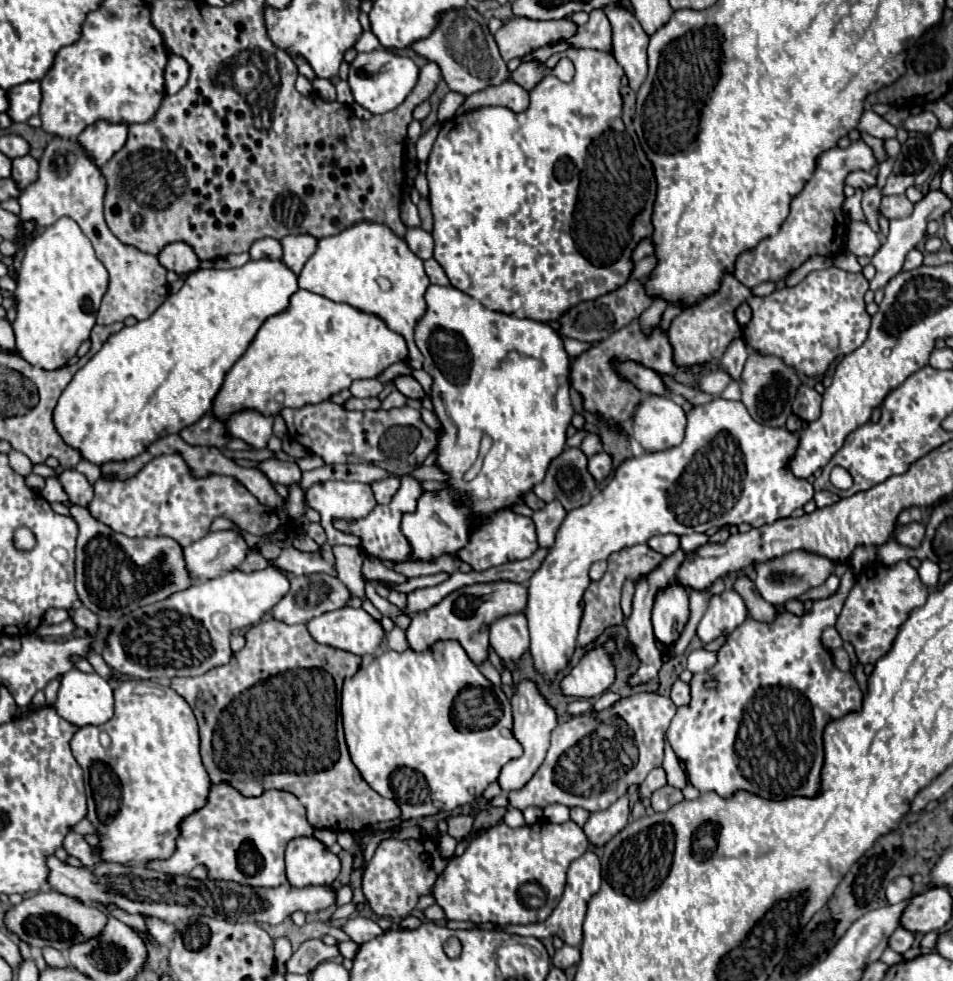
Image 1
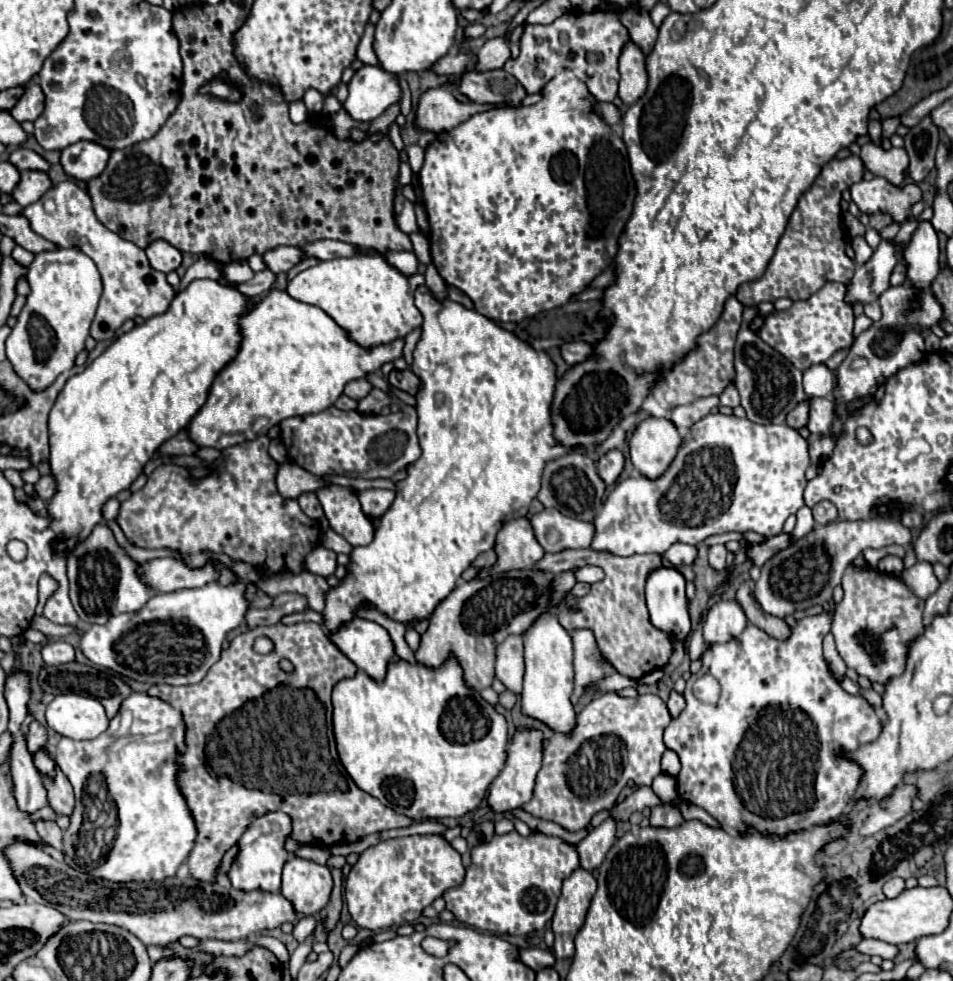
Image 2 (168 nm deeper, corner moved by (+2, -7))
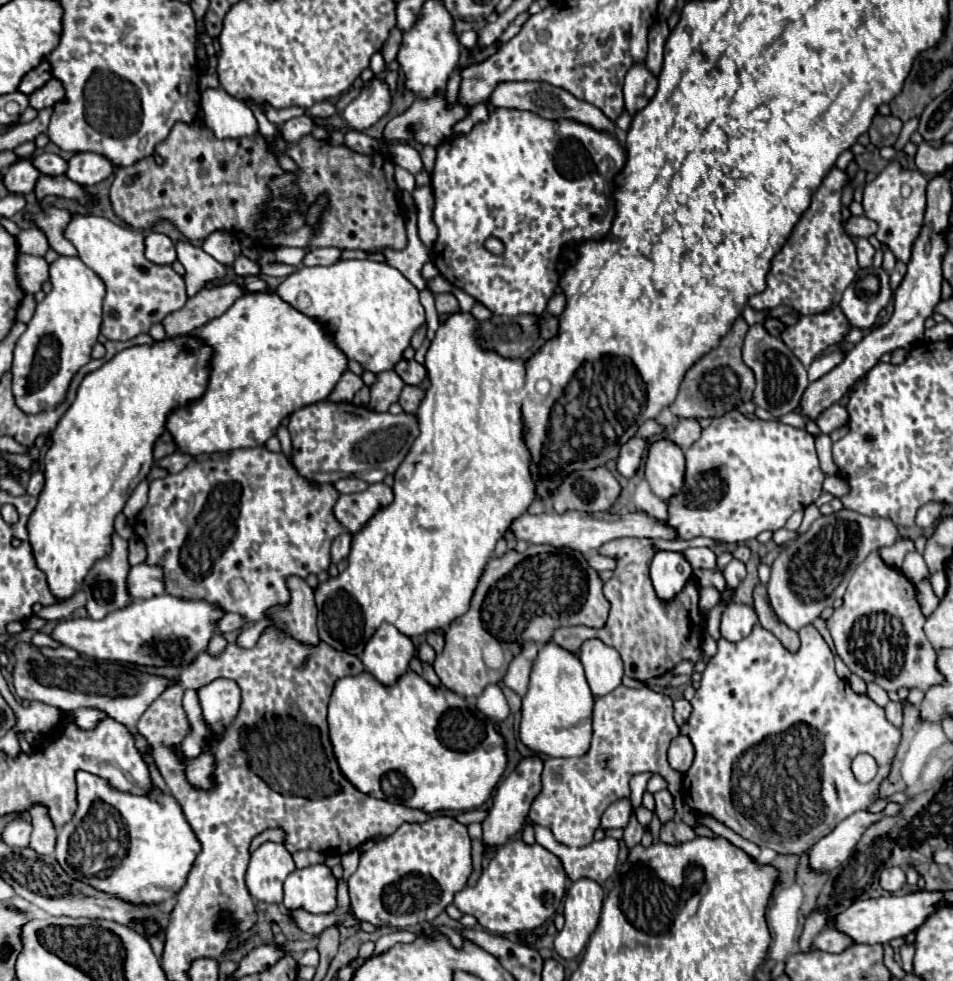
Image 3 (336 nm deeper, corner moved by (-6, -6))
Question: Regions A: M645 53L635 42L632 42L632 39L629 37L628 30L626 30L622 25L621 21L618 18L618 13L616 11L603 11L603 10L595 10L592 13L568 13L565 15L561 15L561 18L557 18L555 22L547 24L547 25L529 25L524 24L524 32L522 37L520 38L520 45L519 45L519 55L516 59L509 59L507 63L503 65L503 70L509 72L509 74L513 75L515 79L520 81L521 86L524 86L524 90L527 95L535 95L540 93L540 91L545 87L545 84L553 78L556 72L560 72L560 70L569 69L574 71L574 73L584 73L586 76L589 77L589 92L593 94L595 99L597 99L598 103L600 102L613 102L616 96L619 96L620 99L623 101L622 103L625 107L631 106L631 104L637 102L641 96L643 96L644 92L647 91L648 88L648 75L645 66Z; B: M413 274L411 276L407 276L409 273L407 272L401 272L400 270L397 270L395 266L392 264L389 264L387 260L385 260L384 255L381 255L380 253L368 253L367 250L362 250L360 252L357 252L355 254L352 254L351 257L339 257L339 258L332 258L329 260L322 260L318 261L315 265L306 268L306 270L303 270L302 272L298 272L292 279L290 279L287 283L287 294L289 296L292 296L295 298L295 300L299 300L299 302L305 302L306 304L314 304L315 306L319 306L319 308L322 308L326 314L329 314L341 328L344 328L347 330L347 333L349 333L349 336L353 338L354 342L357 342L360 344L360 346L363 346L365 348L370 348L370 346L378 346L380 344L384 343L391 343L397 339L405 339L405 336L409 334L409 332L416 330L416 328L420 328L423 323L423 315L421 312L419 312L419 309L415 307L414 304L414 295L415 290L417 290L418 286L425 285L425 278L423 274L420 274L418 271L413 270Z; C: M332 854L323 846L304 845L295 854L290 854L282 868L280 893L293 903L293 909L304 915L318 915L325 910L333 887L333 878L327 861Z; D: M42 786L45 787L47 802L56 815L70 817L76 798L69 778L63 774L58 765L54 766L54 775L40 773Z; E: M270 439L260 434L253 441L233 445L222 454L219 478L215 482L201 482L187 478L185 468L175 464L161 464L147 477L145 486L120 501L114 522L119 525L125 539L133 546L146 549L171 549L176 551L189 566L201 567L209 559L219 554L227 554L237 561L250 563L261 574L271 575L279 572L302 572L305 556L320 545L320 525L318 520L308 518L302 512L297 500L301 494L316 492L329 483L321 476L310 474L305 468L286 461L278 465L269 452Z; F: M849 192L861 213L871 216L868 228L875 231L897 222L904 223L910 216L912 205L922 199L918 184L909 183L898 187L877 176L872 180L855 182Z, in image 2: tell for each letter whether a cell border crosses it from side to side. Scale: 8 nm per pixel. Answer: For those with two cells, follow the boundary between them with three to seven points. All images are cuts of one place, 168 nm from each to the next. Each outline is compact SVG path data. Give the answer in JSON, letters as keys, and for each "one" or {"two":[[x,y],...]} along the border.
{"A":{"two":[[630,39],[624,45],[617,58],[617,71],[619,74],[617,83],[618,95]]},"B":"one","C":{"two":[[295,854],[310,859],[325,865]]},"D":"one","E":{"two":[[279,465],[275,474],[276,490],[283,497],[296,500]]},"F":{"two":[[870,215],[874,211],[882,210],[889,213],[896,222]]}}

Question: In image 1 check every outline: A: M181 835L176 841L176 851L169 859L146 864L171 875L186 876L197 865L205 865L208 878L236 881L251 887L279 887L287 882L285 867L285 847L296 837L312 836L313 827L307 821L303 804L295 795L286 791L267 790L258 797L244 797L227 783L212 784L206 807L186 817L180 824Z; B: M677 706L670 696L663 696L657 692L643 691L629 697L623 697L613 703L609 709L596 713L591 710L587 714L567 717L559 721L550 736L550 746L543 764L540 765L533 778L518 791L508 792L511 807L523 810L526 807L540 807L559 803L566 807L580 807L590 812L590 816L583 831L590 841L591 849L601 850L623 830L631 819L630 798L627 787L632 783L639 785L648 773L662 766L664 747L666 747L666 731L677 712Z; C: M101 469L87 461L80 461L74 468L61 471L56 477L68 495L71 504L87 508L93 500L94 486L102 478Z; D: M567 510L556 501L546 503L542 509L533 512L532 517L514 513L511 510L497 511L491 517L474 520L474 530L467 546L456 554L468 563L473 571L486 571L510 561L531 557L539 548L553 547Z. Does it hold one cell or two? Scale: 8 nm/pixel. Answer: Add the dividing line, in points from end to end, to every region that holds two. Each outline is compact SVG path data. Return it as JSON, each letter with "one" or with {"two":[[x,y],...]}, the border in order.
{"A":"one","B":{"two":[[626,795],[619,796],[606,808],[590,812]]},"C":{"two":[[73,468],[83,476],[93,486]]},"D":{"two":[[532,517],[537,542],[540,547]]}}

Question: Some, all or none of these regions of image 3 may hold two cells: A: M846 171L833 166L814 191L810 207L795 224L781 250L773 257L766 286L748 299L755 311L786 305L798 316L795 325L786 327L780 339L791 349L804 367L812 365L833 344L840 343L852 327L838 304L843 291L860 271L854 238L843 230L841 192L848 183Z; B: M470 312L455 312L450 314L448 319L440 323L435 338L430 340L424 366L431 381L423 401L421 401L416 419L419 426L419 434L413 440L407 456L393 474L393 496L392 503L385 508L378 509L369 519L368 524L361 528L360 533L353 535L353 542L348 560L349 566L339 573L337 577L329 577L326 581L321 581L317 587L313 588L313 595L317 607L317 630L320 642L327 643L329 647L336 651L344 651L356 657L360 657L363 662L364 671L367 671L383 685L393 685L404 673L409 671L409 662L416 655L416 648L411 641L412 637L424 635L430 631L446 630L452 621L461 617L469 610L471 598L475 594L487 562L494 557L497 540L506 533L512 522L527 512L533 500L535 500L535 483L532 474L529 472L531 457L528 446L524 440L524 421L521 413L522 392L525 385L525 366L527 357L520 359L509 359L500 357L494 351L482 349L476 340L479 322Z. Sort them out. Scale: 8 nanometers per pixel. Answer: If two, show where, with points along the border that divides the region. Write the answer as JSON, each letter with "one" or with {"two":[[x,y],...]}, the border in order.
{"A":{"two":[[837,306],[830,308],[826,312],[798,316]]},"B":{"two":[[410,637],[393,624],[384,622],[366,642],[360,656]]}}

